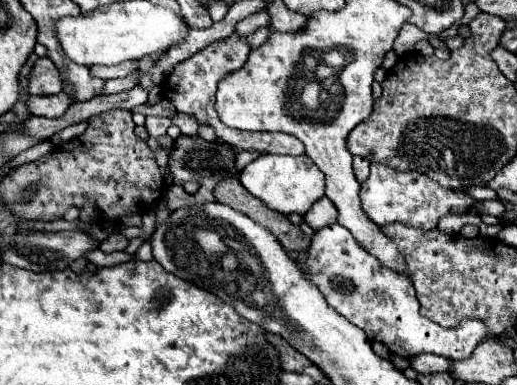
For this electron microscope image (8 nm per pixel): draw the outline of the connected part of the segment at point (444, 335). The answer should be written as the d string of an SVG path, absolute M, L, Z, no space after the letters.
M339 223L319 229L313 235L309 257L305 261L305 277L315 281L327 303L347 321L363 329L369 341L381 341L393 355L417 357L421 353L441 355L453 361L469 359L479 343L489 339L485 321L477 317L463 319L457 327L445 329L419 313L419 301L409 279L379 265L365 249L353 241L353 235Z

